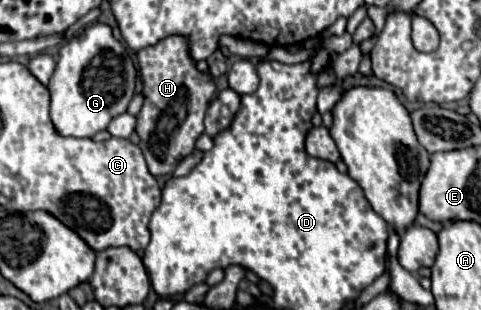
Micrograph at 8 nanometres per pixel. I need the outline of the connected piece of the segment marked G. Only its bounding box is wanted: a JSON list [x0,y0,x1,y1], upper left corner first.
[48,24,136,138]

